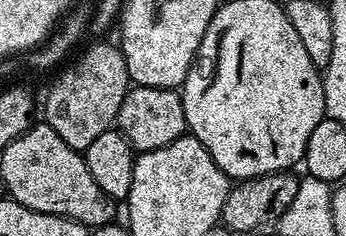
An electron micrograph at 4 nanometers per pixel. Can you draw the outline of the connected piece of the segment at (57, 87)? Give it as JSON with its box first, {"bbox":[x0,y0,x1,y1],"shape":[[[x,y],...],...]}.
{"bbox":[43,43,130,151],"shape":[[[104,43],[89,44],[59,74],[61,77],[49,87],[44,101],[43,124],[58,131],[62,143],[77,151],[88,149],[98,135],[116,125],[116,116],[130,88],[124,54],[115,44],[100,44]]]}

